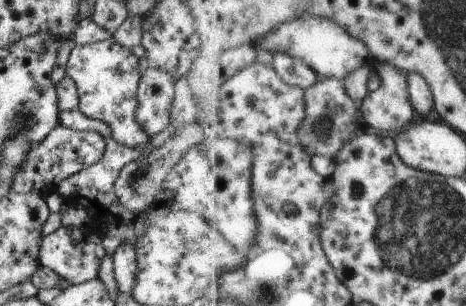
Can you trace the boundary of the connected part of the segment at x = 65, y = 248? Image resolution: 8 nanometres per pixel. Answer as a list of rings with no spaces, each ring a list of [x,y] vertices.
[[[60,227],[41,240],[39,261],[56,272],[58,276],[67,281],[70,286],[79,285],[98,277],[98,269],[102,258],[107,254],[101,243],[98,232],[86,227]]]

